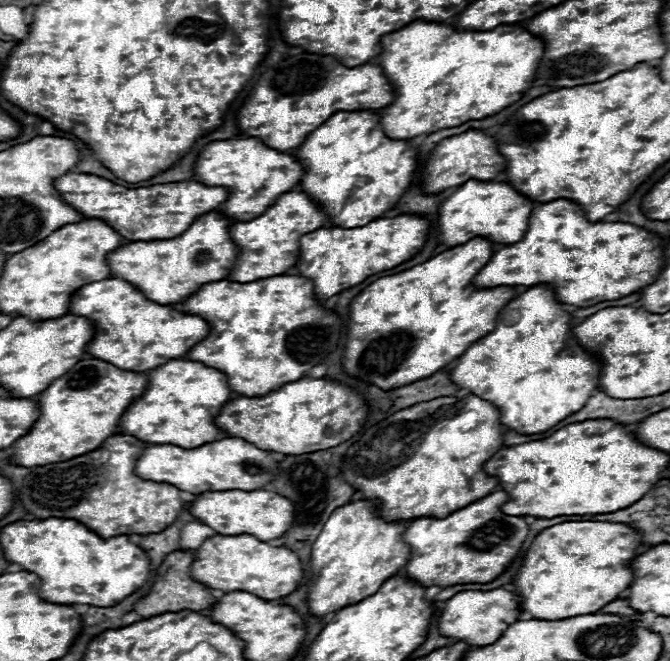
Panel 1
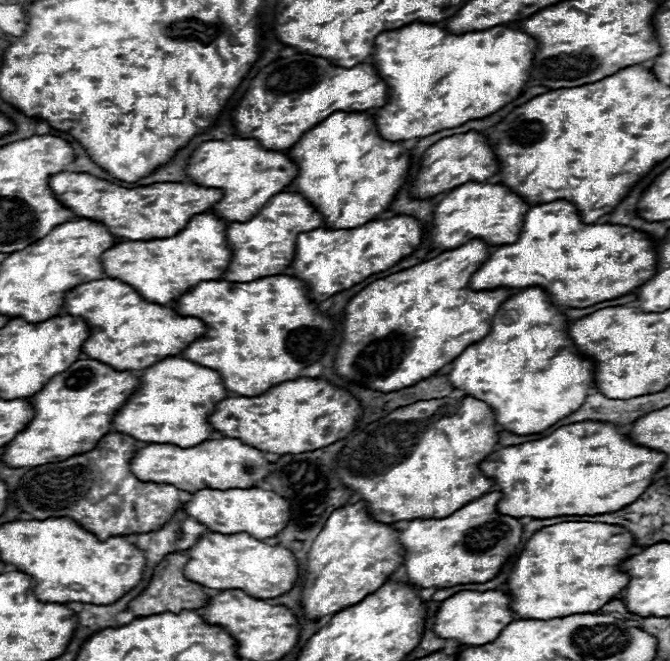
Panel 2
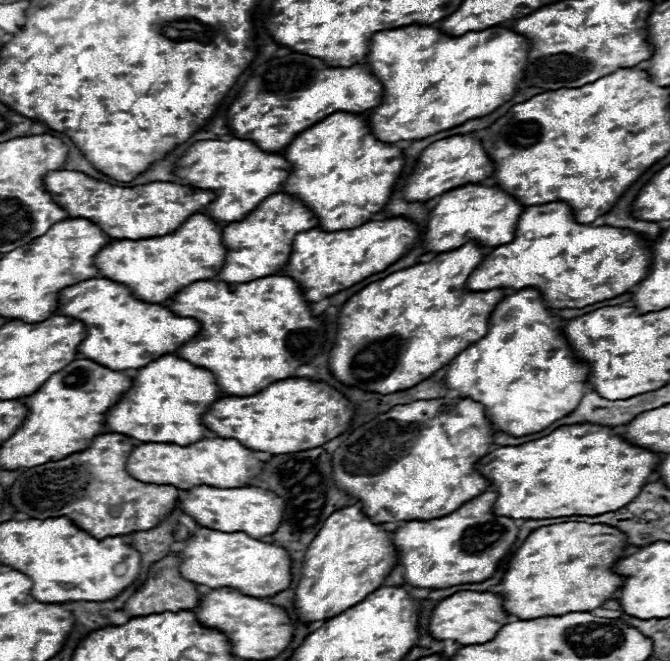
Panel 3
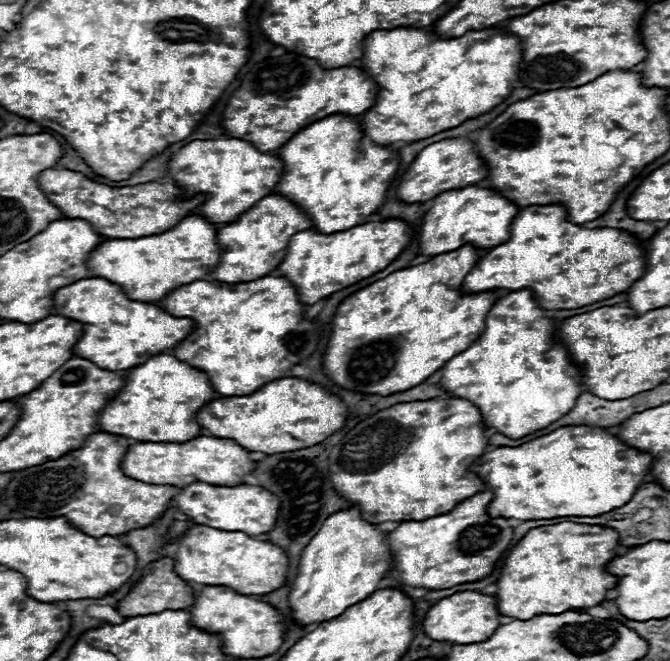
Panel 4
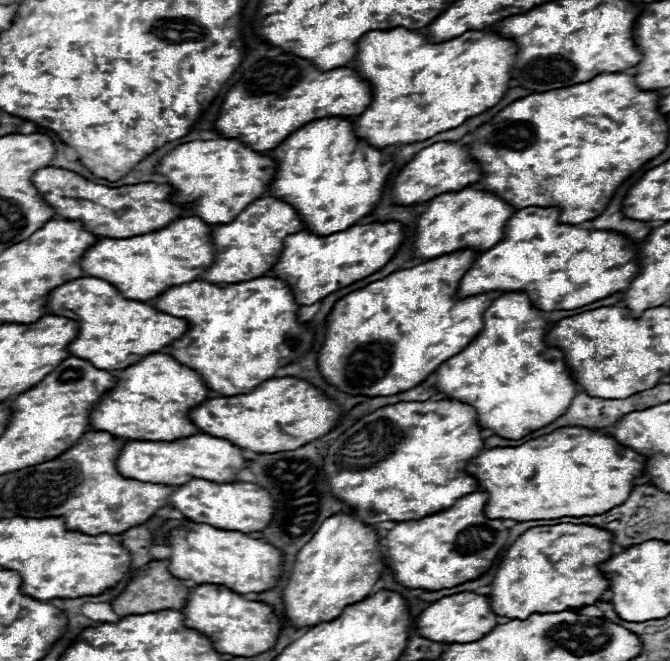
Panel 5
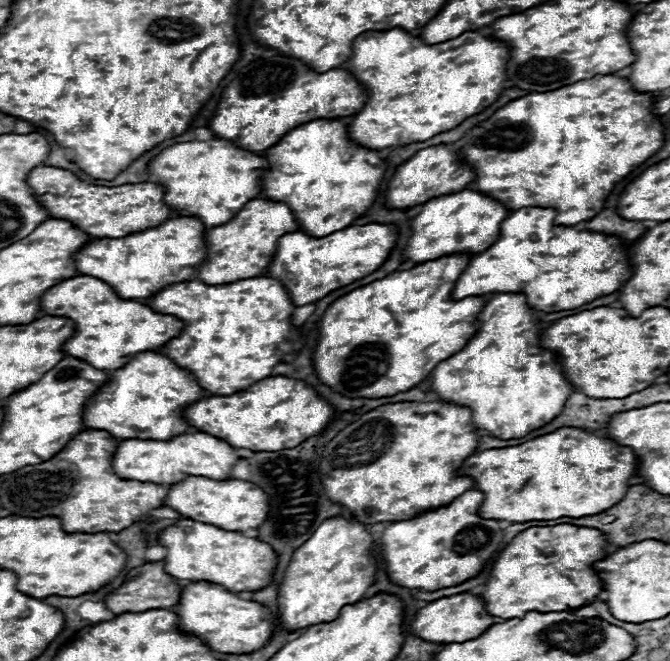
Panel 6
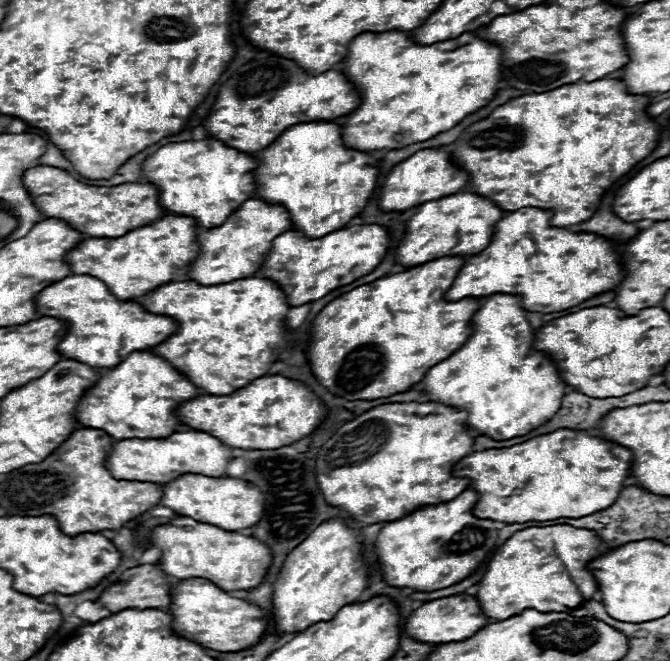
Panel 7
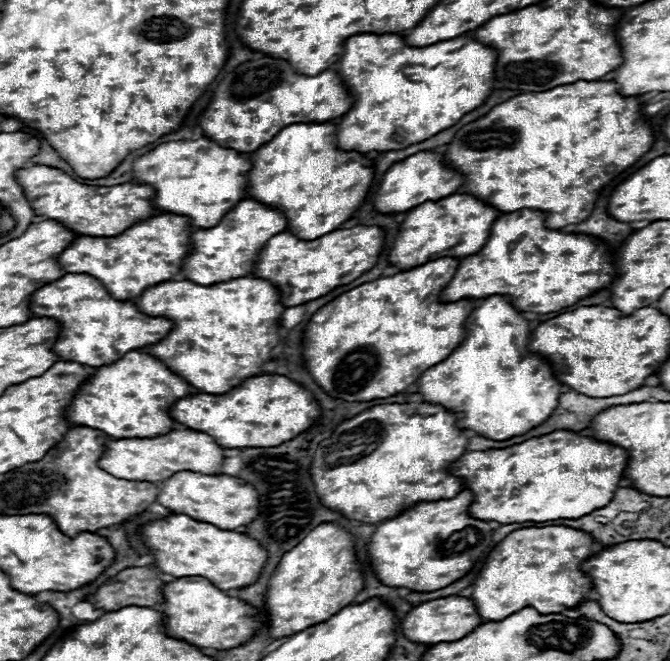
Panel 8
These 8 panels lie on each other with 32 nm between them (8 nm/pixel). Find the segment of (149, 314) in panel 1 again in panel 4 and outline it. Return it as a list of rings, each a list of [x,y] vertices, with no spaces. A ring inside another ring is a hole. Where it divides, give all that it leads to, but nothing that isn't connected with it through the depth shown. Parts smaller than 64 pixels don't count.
[[[86,278],[60,288],[54,296],[52,314],[66,318],[82,318],[84,336],[74,346],[78,358],[92,360],[106,370],[128,370],[146,362],[146,358],[172,350],[190,336],[194,322],[190,318],[176,318],[156,304],[132,300],[126,292],[106,278]]]

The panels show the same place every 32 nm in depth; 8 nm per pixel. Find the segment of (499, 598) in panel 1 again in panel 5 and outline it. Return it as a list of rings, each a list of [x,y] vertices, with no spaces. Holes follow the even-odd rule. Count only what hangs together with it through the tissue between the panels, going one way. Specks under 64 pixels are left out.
[[[460,592],[446,598],[440,598],[438,602],[430,604],[418,618],[416,630],[434,642],[476,642],[478,638],[484,638],[498,626],[500,618],[490,608],[490,598],[480,596],[474,592]]]

